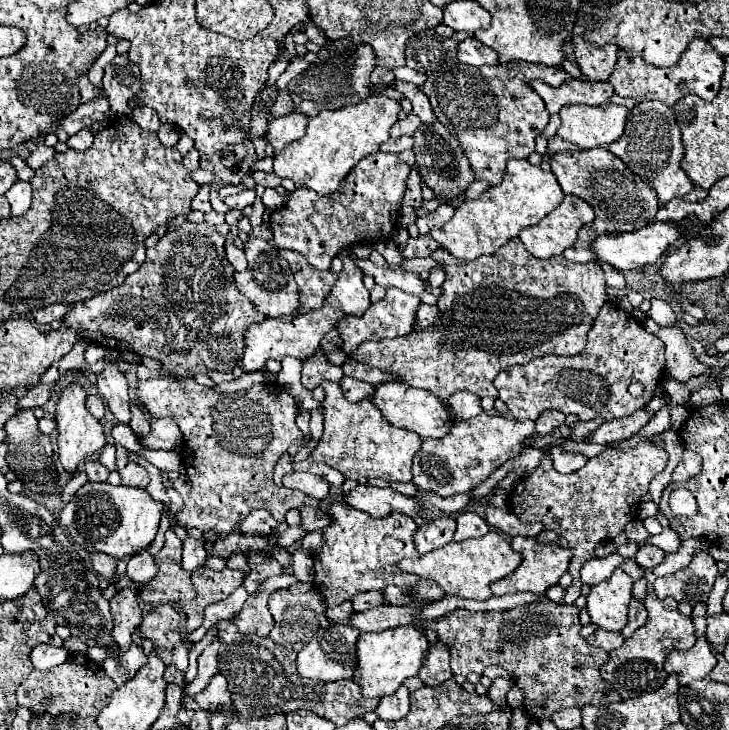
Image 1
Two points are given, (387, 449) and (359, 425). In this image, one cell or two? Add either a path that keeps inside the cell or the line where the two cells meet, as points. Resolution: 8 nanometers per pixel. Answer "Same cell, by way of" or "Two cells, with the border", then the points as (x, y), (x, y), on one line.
Same cell, by way of (378, 438)

